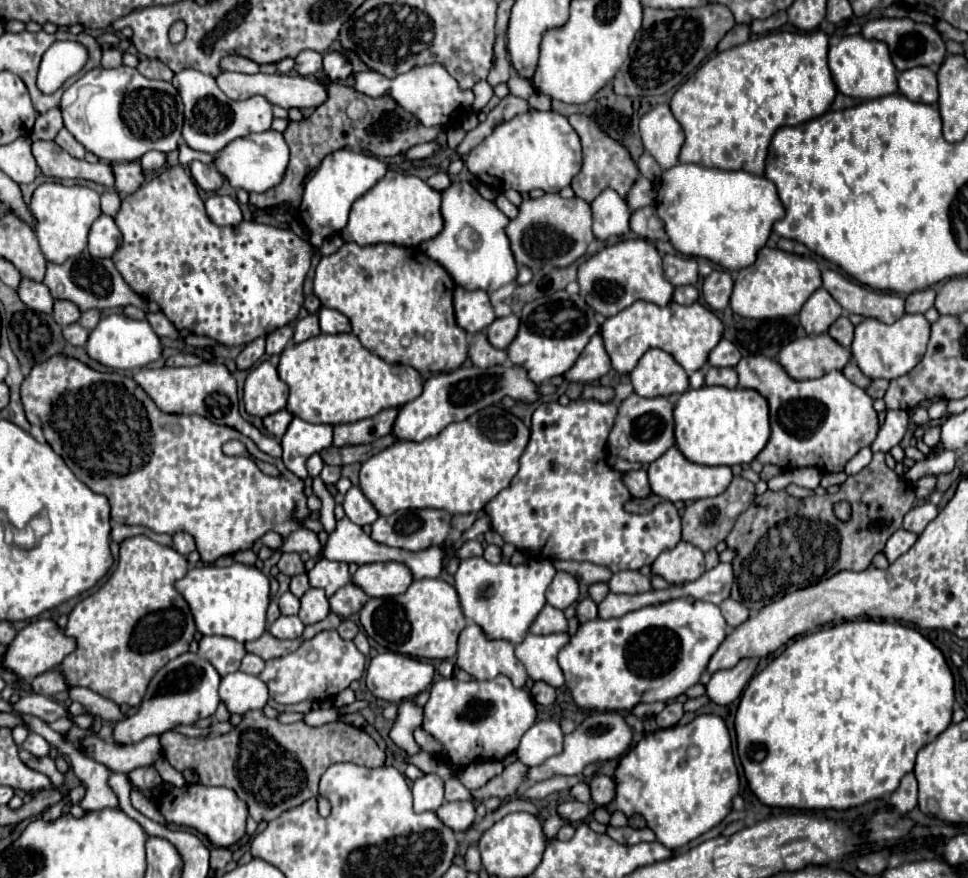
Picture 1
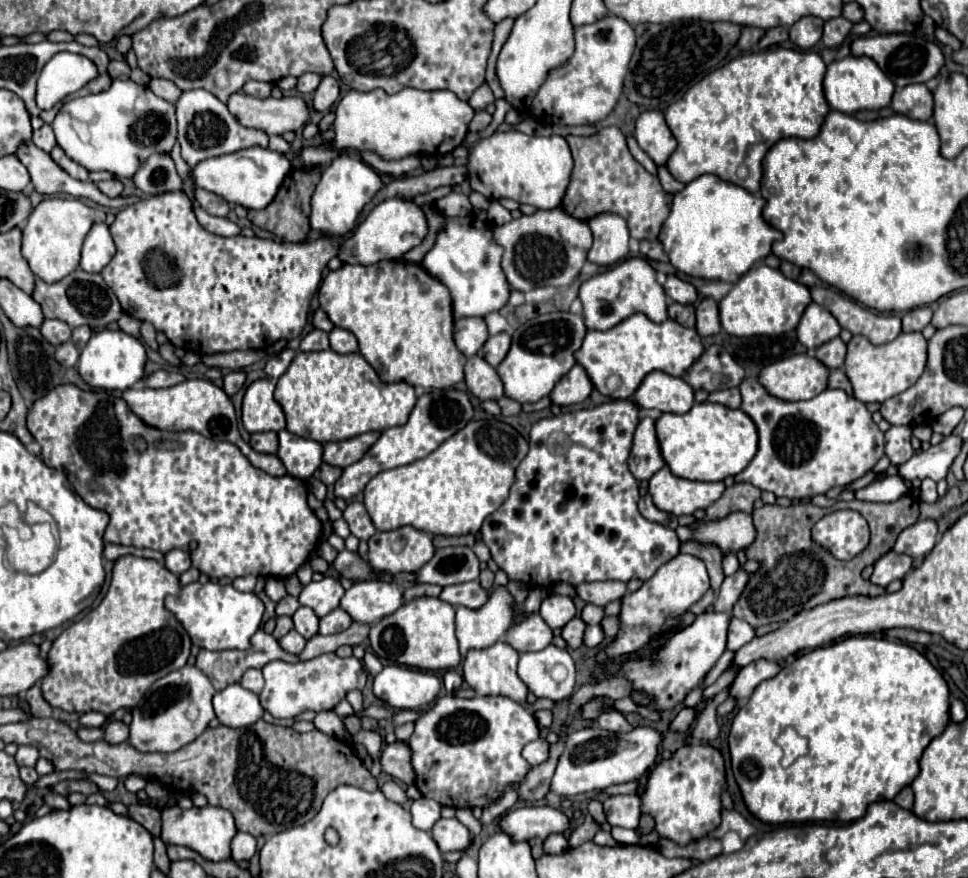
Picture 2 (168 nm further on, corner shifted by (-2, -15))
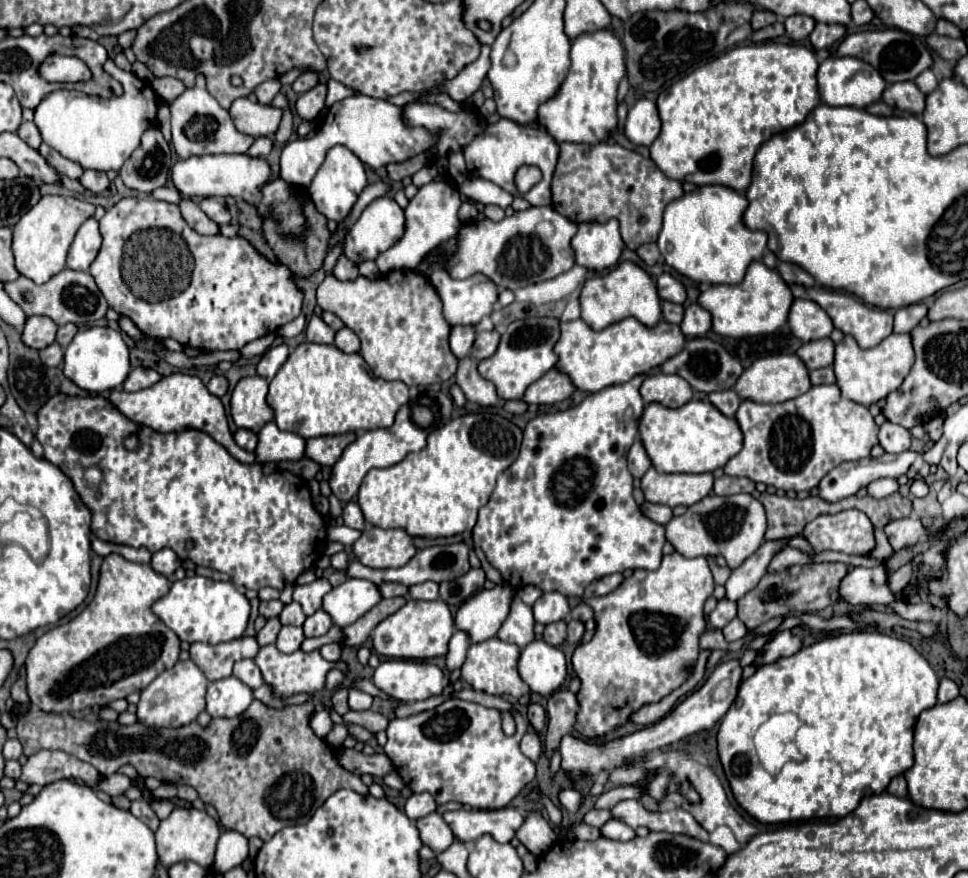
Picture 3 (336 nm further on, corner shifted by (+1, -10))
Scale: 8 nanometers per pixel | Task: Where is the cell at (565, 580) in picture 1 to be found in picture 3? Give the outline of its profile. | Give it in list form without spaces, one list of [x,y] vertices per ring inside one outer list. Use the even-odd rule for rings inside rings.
[[[559,591],[543,593],[533,605],[533,613],[535,613],[535,621],[543,623],[543,625],[563,621],[563,619],[569,617],[567,597],[563,593],[559,593]]]

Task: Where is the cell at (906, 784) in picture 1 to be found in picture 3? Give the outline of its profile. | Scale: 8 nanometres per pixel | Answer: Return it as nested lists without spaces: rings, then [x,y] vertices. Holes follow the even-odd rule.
[[[897,775],[897,777],[889,783],[887,791],[889,791],[891,795],[895,795],[895,797],[907,797],[907,781],[905,781],[905,777],[903,777],[903,775]]]

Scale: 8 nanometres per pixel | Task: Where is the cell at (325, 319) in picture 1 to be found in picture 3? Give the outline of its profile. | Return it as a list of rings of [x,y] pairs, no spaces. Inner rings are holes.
[[[343,327],[335,333],[335,347],[339,347],[345,353],[357,353],[359,351],[359,337],[349,327]]]

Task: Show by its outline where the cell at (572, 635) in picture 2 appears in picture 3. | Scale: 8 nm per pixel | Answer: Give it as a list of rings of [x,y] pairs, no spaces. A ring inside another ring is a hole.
[[[557,621],[557,623],[549,623],[545,627],[543,639],[551,645],[561,645],[567,639],[567,623],[565,621]]]

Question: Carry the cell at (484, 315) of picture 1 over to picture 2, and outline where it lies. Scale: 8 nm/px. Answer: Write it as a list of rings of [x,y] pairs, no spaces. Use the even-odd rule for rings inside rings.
[[[462,318],[454,322],[454,342],[466,358],[478,354],[486,340],[488,328],[482,318]]]

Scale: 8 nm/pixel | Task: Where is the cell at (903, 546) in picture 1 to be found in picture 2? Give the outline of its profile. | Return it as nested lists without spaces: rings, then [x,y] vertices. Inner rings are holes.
[[[890,550],[886,556],[882,556],[876,564],[874,564],[874,572],[870,576],[872,584],[878,586],[888,586],[892,580],[904,578],[904,574],[912,568],[912,558],[906,554],[896,554],[894,550]]]

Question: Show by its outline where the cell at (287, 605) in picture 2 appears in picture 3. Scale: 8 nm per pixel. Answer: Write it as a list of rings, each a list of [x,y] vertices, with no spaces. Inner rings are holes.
[[[273,599],[273,601],[261,601],[259,605],[259,613],[265,617],[265,619],[271,619],[271,617],[277,617],[281,611],[283,611],[283,603],[279,599]]]

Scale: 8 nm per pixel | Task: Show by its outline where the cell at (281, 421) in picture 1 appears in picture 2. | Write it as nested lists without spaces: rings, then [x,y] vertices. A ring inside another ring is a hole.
[[[258,432],[258,434],[250,434],[250,442],[248,442],[256,452],[266,452],[266,454],[274,454],[278,450],[278,436],[276,432]]]

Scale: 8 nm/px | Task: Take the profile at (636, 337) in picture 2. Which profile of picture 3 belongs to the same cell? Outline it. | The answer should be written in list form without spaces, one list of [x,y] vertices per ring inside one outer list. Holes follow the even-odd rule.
[[[635,317],[621,319],[601,331],[593,331],[583,319],[565,321],[563,335],[555,345],[559,357],[557,369],[567,373],[577,389],[597,393],[605,387],[631,381],[637,375],[647,375],[659,369],[667,359],[675,357],[685,349],[685,335],[679,325],[671,325],[665,319],[655,327],[639,323]]]

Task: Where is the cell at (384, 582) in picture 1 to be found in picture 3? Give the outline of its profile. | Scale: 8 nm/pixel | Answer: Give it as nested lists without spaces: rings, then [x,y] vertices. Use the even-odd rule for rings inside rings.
[[[347,579],[323,597],[323,609],[331,615],[335,625],[347,627],[371,611],[381,599],[381,591],[375,583],[367,579]]]

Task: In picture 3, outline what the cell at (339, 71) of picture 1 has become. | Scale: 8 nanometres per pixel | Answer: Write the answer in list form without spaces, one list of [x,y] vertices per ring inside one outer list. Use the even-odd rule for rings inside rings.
[[[317,83],[311,91],[307,91],[299,97],[295,109],[303,119],[317,119],[325,107],[325,97],[327,97],[327,85]]]

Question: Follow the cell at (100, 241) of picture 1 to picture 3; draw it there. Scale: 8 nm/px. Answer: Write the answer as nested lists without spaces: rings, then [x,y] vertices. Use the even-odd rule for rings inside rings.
[[[95,217],[87,219],[75,235],[71,251],[67,255],[67,267],[75,271],[87,271],[99,253],[101,241],[103,237],[99,233],[99,221]]]

